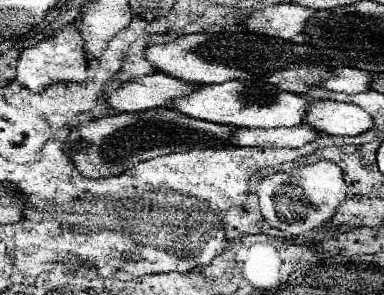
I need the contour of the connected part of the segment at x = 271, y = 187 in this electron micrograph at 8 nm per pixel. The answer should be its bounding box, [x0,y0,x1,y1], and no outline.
[257,159,347,237]

